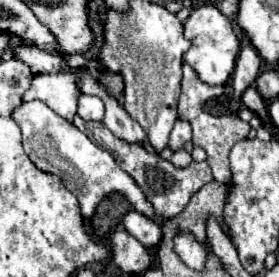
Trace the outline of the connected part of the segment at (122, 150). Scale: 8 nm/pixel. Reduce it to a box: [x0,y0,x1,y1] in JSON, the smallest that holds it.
[74,117,214,219]

